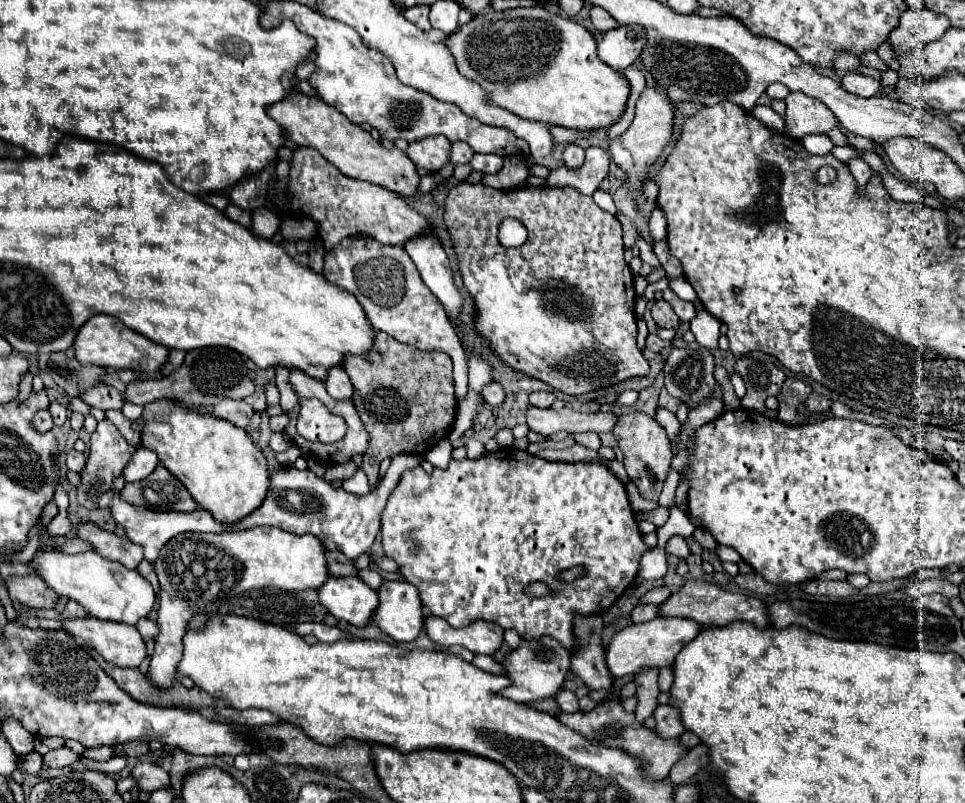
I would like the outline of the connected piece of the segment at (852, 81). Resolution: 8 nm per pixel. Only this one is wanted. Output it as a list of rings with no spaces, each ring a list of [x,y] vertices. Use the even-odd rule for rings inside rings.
[[[847,72],[841,80],[843,88],[855,96],[861,96],[861,98],[871,98],[879,92],[879,82],[869,78],[869,76],[863,76],[863,74],[857,74],[857,72]]]

